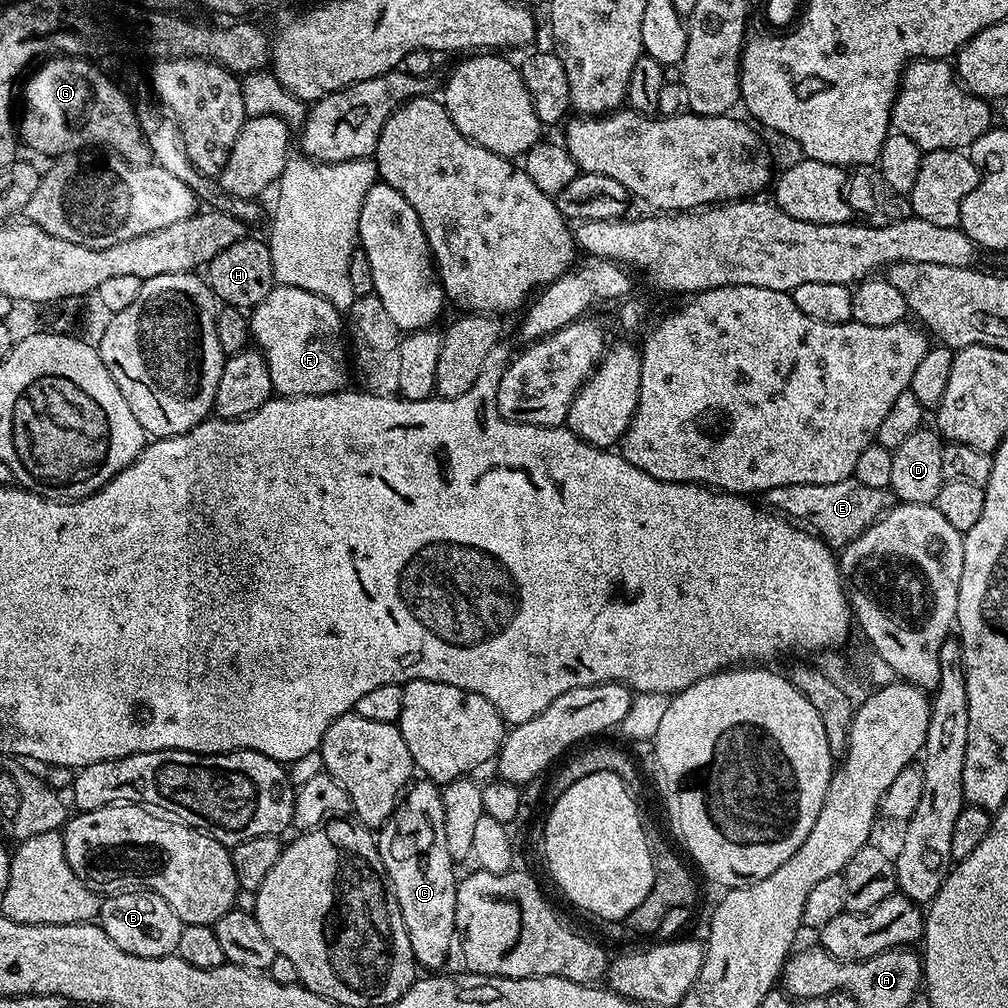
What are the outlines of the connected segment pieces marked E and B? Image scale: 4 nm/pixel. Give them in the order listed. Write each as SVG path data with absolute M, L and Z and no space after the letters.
M854 478L829 484L778 486L763 493L762 500L765 500L763 503L771 511L811 530L825 544L836 550L843 549L844 545L858 538L858 534L865 532L894 504L894 497L888 488L866 486Z
M120 890L100 901L98 923L110 939L118 942L122 950L144 958L160 958L176 952L178 938L182 938L184 924L170 910L166 898L147 890Z

